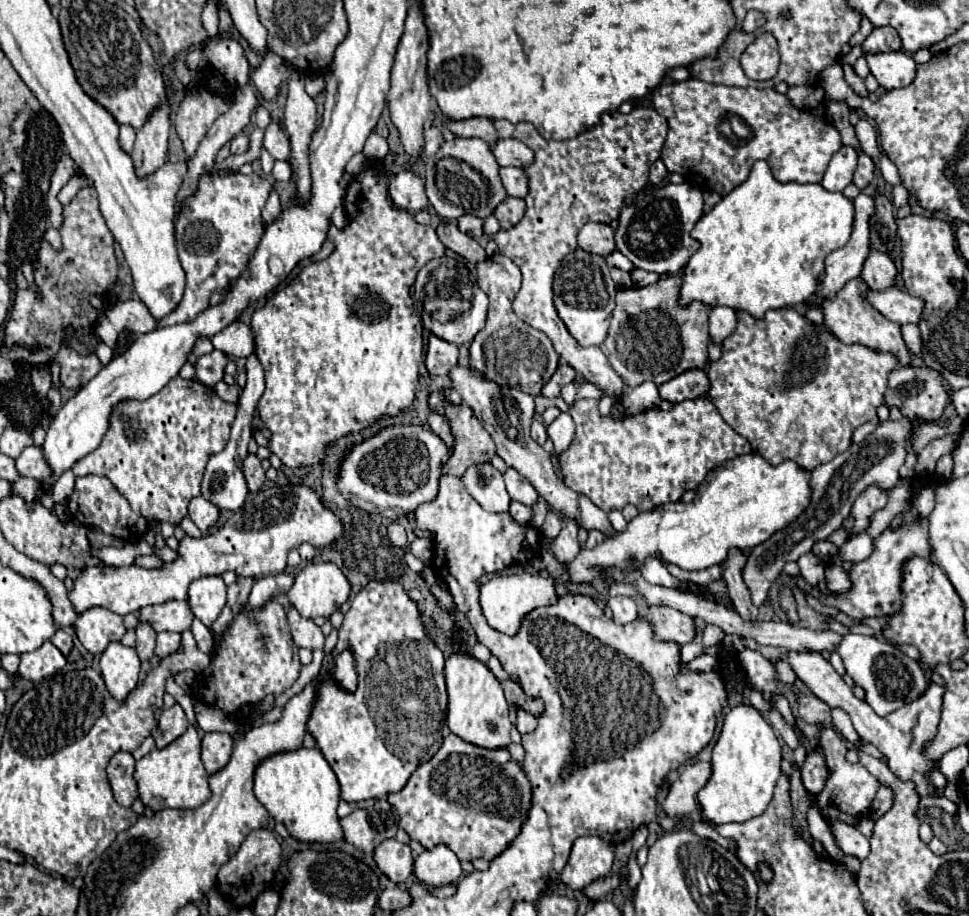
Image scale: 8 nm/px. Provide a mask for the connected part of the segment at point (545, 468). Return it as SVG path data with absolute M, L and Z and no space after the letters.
M456 365L452 369L450 379L452 379L452 387L462 395L462 401L474 409L474 413L482 421L484 429L492 435L492 439L498 447L498 455L506 461L506 465L514 467L522 477L526 477L532 483L532 487L538 491L538 495L544 497L554 511L562 513L566 519L574 519L586 531L598 529L600 533L604 533L604 537L612 537L612 533L618 533L612 527L606 511L592 505L592 501L588 501L588 497L568 489L562 483L560 475L556 475L556 471L554 471L550 455L536 441L532 441L532 437L530 437L530 421L534 415L534 397L532 395L520 393L520 389L504 387L504 399L502 399L502 389L496 383L486 381L476 371L472 371L468 367L460 367L460 365Z

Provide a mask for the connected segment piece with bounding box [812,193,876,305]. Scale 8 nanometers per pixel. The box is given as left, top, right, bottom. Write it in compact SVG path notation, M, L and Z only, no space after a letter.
M860 193L854 199L854 207L856 207L856 217L854 217L852 237L844 247L832 251L826 257L826 277L822 281L818 299L812 301L816 305L820 305L826 297L834 297L846 281L858 277L864 265L864 257L868 257L870 253L870 217L876 211L874 197Z

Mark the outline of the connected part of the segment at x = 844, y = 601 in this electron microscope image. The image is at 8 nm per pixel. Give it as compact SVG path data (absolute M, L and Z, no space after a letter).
M906 509L902 513L904 525L900 529L896 529L896 531L886 529L878 539L874 539L872 555L866 561L852 565L852 569L848 573L850 579L852 579L852 591L826 597L824 593L818 593L816 589L812 589L802 577L796 577L796 587L806 591L806 593L810 593L810 595L814 595L824 605L832 605L838 611L844 611L848 617L854 617L858 621L864 619L864 617L888 617L888 615L896 613L900 609L900 581L902 581L902 565L904 565L904 561L908 561L914 555L930 559L928 521L922 519L918 523L912 523L914 515L916 515L914 509Z

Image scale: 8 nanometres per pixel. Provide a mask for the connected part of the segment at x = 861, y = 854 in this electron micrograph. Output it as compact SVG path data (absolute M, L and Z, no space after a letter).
M836 821L836 825L828 825L830 833L836 841L836 847L844 853L844 855L852 855L860 861L864 861L868 857L868 839L858 831L856 825L840 825L840 821Z

